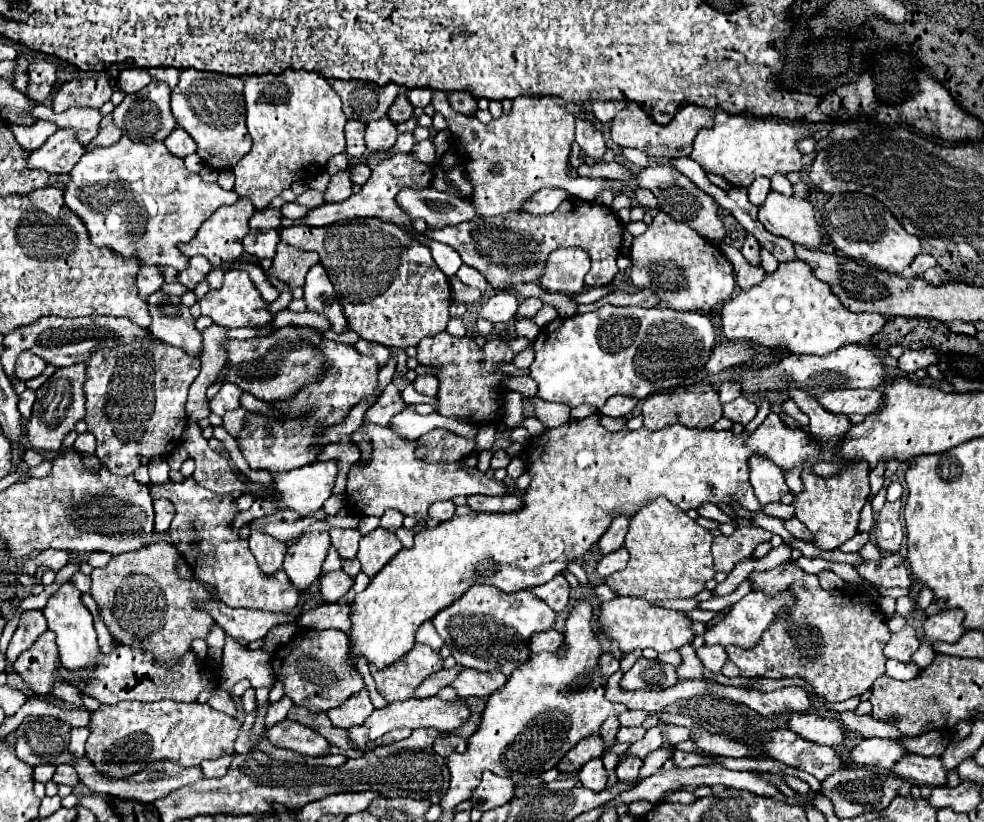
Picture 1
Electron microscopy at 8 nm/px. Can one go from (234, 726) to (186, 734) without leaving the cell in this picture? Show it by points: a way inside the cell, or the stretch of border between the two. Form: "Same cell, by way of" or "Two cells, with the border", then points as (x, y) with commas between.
Same cell, by way of (210, 736)

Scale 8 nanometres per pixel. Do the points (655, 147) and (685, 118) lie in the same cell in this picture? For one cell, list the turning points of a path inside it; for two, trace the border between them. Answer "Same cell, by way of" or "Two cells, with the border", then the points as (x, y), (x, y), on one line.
Same cell, by way of (669, 135)

